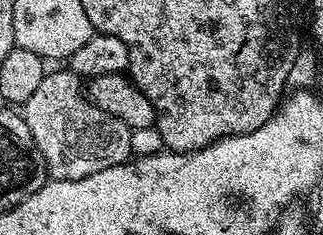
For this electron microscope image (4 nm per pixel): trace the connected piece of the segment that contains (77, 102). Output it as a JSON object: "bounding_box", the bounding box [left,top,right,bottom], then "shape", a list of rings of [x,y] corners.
{"bounding_box":[23,71,134,180],"shape":[[[46,71],[43,82],[23,105],[23,115],[41,152],[45,171],[54,180],[78,180],[116,164],[124,164],[134,155],[131,146],[133,129],[119,118],[99,110],[85,94],[82,77],[75,73]]]}

